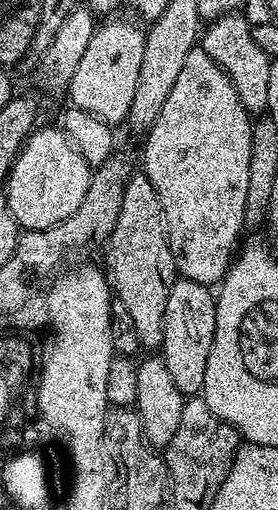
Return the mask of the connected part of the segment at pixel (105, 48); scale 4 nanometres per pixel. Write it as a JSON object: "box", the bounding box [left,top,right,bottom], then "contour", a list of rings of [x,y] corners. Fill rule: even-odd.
{"box":[66,18,145,126],"contour":[[[119,18],[108,19],[96,27],[81,62],[77,62],[77,70],[73,70],[66,95],[71,96],[70,103],[74,107],[87,110],[106,124],[119,126],[126,121],[129,106],[133,106],[137,74],[141,74],[141,58],[145,54],[145,32],[127,20],[115,19]]]}

